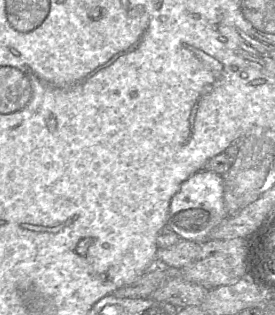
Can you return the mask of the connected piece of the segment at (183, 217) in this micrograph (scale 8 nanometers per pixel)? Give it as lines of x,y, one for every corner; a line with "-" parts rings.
200,170
179,187
170,201
167,226
182,240
203,243
209,233
227,216
224,202
224,180
212,171

